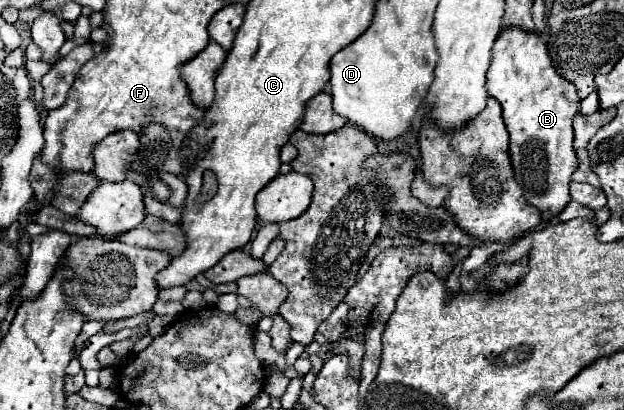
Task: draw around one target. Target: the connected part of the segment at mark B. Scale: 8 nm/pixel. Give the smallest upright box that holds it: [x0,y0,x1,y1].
[487,29,579,223]

